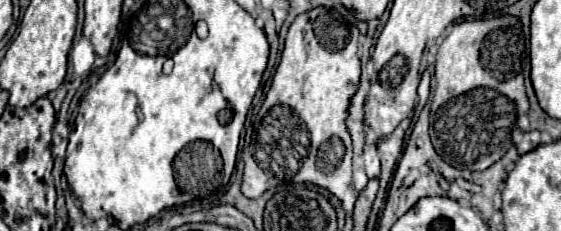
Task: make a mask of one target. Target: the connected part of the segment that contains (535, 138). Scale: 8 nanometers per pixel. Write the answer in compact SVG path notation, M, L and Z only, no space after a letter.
M533 130L533 132L525 132L523 134L523 140L517 144L517 150L519 150L519 154L527 154L527 152L531 152L533 148L537 148L539 146L539 132L537 130Z

